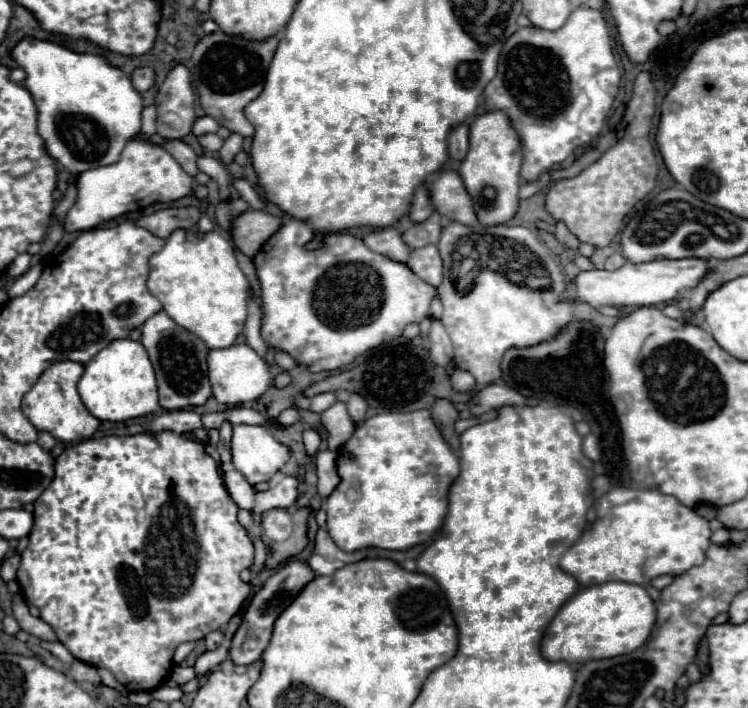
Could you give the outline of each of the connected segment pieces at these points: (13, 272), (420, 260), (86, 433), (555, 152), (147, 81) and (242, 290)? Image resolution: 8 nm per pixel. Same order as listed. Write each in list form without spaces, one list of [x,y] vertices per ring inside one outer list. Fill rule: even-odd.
[[[28,253],[20,254],[7,269],[7,275],[14,279],[24,274],[31,266],[32,256]]]
[[[428,245],[422,249],[414,249],[406,263],[420,279],[438,287],[442,283],[442,259],[438,255],[436,245]]]
[[[58,361],[48,367],[36,385],[24,395],[22,399],[22,413],[28,417],[28,421],[38,429],[50,433],[54,439],[62,443],[78,443],[84,439],[90,439],[94,431],[98,429],[100,421],[90,415],[90,411],[80,401],[80,395],[76,391],[76,383],[82,377],[84,367],[76,361]]]
[[[578,7],[564,27],[556,31],[546,31],[538,27],[522,27],[518,29],[502,47],[498,73],[484,89],[484,101],[486,109],[502,109],[508,113],[514,129],[518,131],[522,139],[522,171],[520,177],[526,183],[536,181],[542,173],[548,173],[554,169],[554,165],[560,165],[566,157],[574,153],[574,149],[588,145],[604,127],[604,119],[614,103],[614,97],[618,95],[620,85],[620,69],[616,65],[614,53],[612,53],[612,39],[608,31],[608,23],[602,17],[598,9],[590,7]],[[584,91],[584,103],[578,109],[576,99]]]
[[[136,67],[132,71],[132,85],[136,91],[146,91],[154,85],[154,71],[152,67]]]
[[[174,231],[166,239],[164,249],[150,257],[148,289],[160,299],[172,321],[192,331],[208,349],[234,345],[238,333],[244,329],[248,279],[238,267],[232,241],[220,231],[206,233],[198,243],[188,241],[184,231]]]

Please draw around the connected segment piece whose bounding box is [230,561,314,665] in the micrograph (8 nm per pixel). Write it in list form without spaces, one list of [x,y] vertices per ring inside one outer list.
[[[288,561],[284,567],[280,567],[260,587],[260,591],[252,597],[238,631],[232,637],[232,645],[230,645],[230,659],[232,659],[232,663],[236,663],[236,665],[252,665],[254,661],[260,659],[262,651],[266,649],[266,645],[268,645],[268,641],[272,637],[272,625],[274,625],[276,617],[294,601],[294,597],[312,579],[314,579],[314,573],[310,571],[310,567],[306,563],[302,563],[302,561]]]

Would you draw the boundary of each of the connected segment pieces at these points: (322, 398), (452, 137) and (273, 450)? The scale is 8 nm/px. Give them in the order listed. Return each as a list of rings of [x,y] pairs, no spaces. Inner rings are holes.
[[[320,393],[320,395],[314,395],[314,397],[312,397],[310,409],[312,409],[314,413],[322,413],[322,411],[326,411],[328,407],[332,407],[334,403],[336,403],[336,395],[334,395],[334,393]]]
[[[458,125],[450,135],[448,135],[448,153],[450,159],[462,161],[468,153],[468,125]]]
[[[234,425],[232,465],[252,485],[268,481],[288,457],[288,449],[272,437],[270,429],[258,425]]]

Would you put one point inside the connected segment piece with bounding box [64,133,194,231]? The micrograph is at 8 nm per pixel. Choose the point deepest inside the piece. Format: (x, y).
(146, 173)

